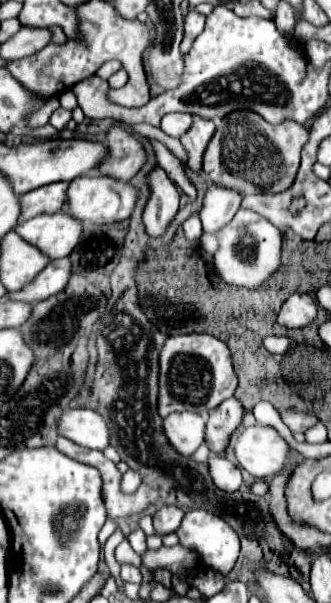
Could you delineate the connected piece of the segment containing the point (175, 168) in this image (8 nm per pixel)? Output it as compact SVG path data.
M151 141L151 147L155 151L155 157L157 157L157 163L161 169L165 169L165 173L169 175L169 179L173 179L191 199L195 199L195 187L189 183L185 171L183 171L183 165L181 161L159 141Z

